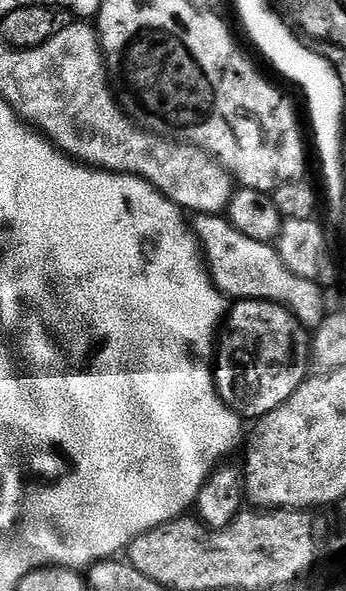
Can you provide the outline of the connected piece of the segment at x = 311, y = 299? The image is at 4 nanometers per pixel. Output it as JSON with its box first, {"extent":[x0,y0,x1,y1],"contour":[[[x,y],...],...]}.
{"extent":[193,214,329,330],"contour":[[[219,214],[196,215],[193,220],[193,231],[199,242],[207,270],[211,274],[211,280],[224,296],[235,300],[268,300],[279,304],[282,308],[289,309],[308,330],[319,328],[329,315],[329,307],[324,300],[322,288],[309,277],[295,274],[279,257],[279,251],[275,246],[257,242],[253,238],[245,238],[245,234],[241,234],[241,230],[234,228],[230,220]]]}

